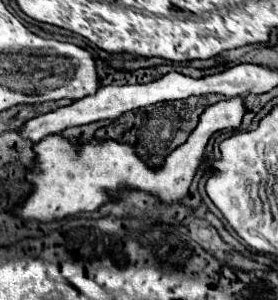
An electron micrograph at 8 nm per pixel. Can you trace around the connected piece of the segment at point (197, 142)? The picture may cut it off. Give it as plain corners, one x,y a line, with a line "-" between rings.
238,96
234,100
224,100
214,106
208,106
200,116
200,122
190,134
188,142
178,146
166,158
164,168
160,170
150,170
138,156
134,156
134,150
128,144
106,140
96,144
84,144
82,148
76,150
74,144
64,136
58,134
46,136
34,146
36,166
26,170
26,178
34,184
34,192
26,198
24,208
16,210
16,214
22,216
24,220
38,220
38,222
62,220
78,212
92,212
100,208
104,202
110,200
108,190
118,192
124,188
150,192
168,204
182,200
188,194
192,178
202,162
208,138
218,130
234,130
240,126
240,120
246,112
242,102
244,98

